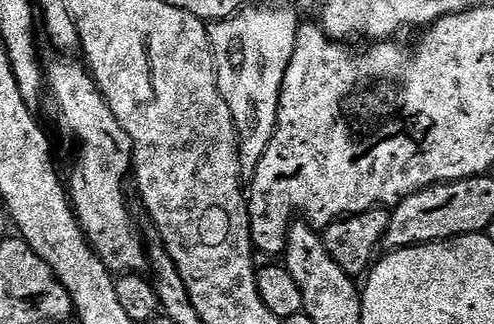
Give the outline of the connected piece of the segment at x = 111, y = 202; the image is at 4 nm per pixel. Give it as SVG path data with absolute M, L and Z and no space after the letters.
M82 63L79 64L47 64L45 68L45 84L49 94L51 90L64 126L75 135L75 140L79 143L79 157L75 160L71 181L66 181L65 188L83 237L101 258L101 262L105 262L108 270L112 274L143 274L149 268L149 248L148 245L143 245L143 236L131 217L130 206L127 205L127 176L129 180L133 172L131 139L129 134L125 134L125 130L121 130L121 122L117 122L113 110L109 110L105 98L99 93L94 76Z

